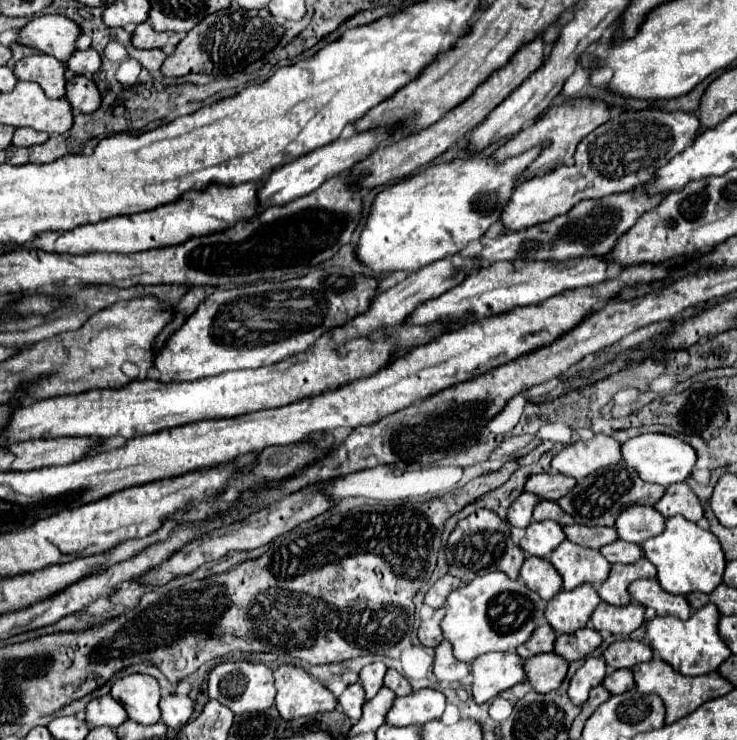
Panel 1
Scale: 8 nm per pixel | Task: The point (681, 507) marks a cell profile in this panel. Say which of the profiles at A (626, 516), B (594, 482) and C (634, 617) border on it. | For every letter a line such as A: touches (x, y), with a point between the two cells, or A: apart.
A: touches (658, 511)
B: touches (660, 497)
C: apart

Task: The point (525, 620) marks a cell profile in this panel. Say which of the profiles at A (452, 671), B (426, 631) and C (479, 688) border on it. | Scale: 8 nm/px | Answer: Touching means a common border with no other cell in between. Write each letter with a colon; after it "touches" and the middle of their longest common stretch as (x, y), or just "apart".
A: touches (453, 653)
B: touches (441, 621)
C: touches (490, 652)

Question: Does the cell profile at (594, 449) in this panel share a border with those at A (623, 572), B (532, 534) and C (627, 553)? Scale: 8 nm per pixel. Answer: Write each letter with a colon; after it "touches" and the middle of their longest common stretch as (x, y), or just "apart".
A: apart
B: apart
C: apart

